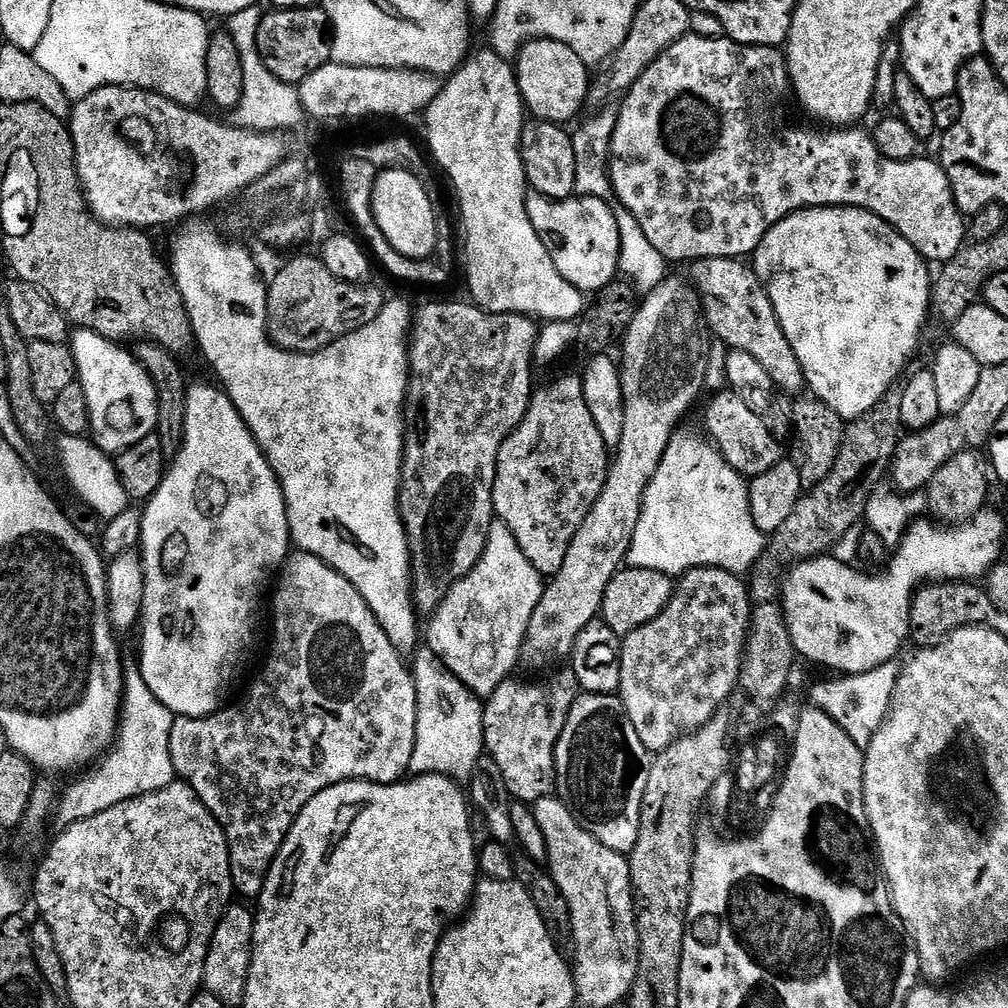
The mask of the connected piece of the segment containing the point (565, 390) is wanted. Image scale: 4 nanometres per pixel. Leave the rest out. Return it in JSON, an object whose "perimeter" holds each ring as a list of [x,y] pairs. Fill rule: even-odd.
{"perimeter":[[[579,375],[564,376],[557,384],[552,384],[549,388],[544,388],[535,393],[532,397],[531,404],[528,405],[528,413],[524,415],[524,420],[515,432],[509,436],[507,442],[502,446],[502,450],[498,454],[498,466],[496,467],[496,482],[492,487],[492,507],[495,515],[498,517],[499,523],[506,525],[514,534],[514,538],[518,542],[518,546],[522,550],[522,554],[526,554],[526,558],[530,558],[530,562],[539,570],[540,575],[545,578],[551,578],[556,575],[558,570],[562,570],[562,562],[566,562],[566,554],[570,550],[570,542],[578,534],[578,530],[582,526],[582,522],[586,522],[586,518],[590,514],[590,510],[598,502],[598,498],[602,494],[604,484],[608,481],[608,469],[610,467],[610,448],[608,452],[608,444],[604,441],[605,433],[596,425],[594,414],[590,410],[590,406],[584,401],[584,381]],[[533,444],[536,452],[540,456],[532,457],[532,452],[528,447]]]}

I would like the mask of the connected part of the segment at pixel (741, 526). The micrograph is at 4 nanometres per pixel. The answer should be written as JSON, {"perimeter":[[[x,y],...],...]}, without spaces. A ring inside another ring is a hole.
{"perimeter":[[[673,435],[654,478],[644,491],[642,510],[627,563],[633,568],[658,570],[673,578],[683,576],[692,568],[721,568],[737,574],[751,573],[765,555],[766,536],[752,517],[748,486],[749,481],[735,472],[714,446],[706,442],[703,444],[696,436]]]}

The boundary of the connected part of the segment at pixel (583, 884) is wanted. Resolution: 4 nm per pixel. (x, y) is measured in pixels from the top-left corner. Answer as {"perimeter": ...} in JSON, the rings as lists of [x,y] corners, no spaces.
{"perimeter":[[[544,797],[532,809],[547,844],[547,869],[550,868],[550,874],[568,908],[573,952],[578,956],[590,948],[590,951],[602,954],[623,952],[626,956],[621,953],[615,955],[614,982],[618,983],[618,989],[631,992],[640,964],[640,938],[633,927],[633,903],[629,899],[621,900],[622,894],[629,893],[633,887],[628,856],[606,848],[587,832],[577,815],[559,797]]]}

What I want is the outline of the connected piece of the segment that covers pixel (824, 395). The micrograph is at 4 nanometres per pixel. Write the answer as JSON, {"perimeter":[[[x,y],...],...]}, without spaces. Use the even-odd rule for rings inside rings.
{"perimeter":[[[805,208],[802,212],[790,214],[765,234],[755,250],[754,267],[757,276],[767,278],[766,287],[770,302],[774,306],[774,314],[778,314],[778,322],[802,366],[807,387],[812,387],[811,395],[820,403],[828,404],[846,422],[865,416],[894,387],[896,379],[905,375],[904,367],[911,362],[912,355],[920,344],[920,331],[923,330],[924,323],[930,320],[934,280],[933,277],[928,277],[929,265],[924,257],[918,250],[914,250],[914,246],[910,246],[910,242],[906,242],[906,238],[902,238],[898,229],[891,228],[885,220],[865,208]]]}

